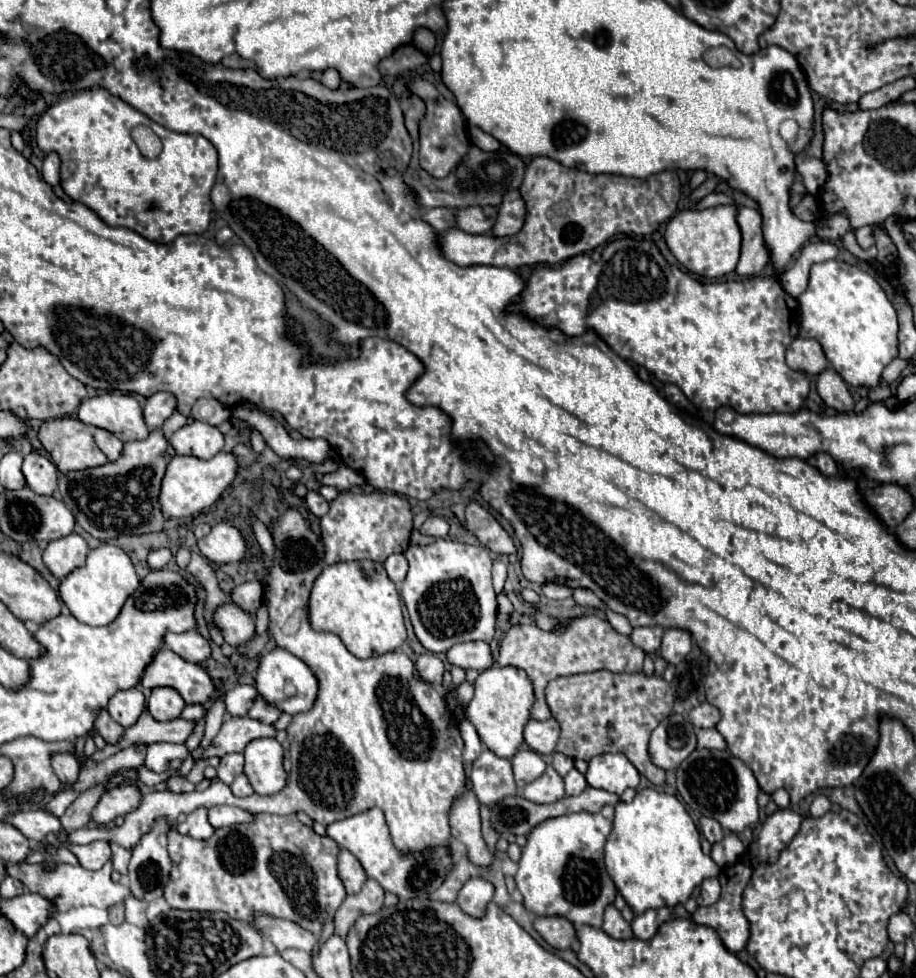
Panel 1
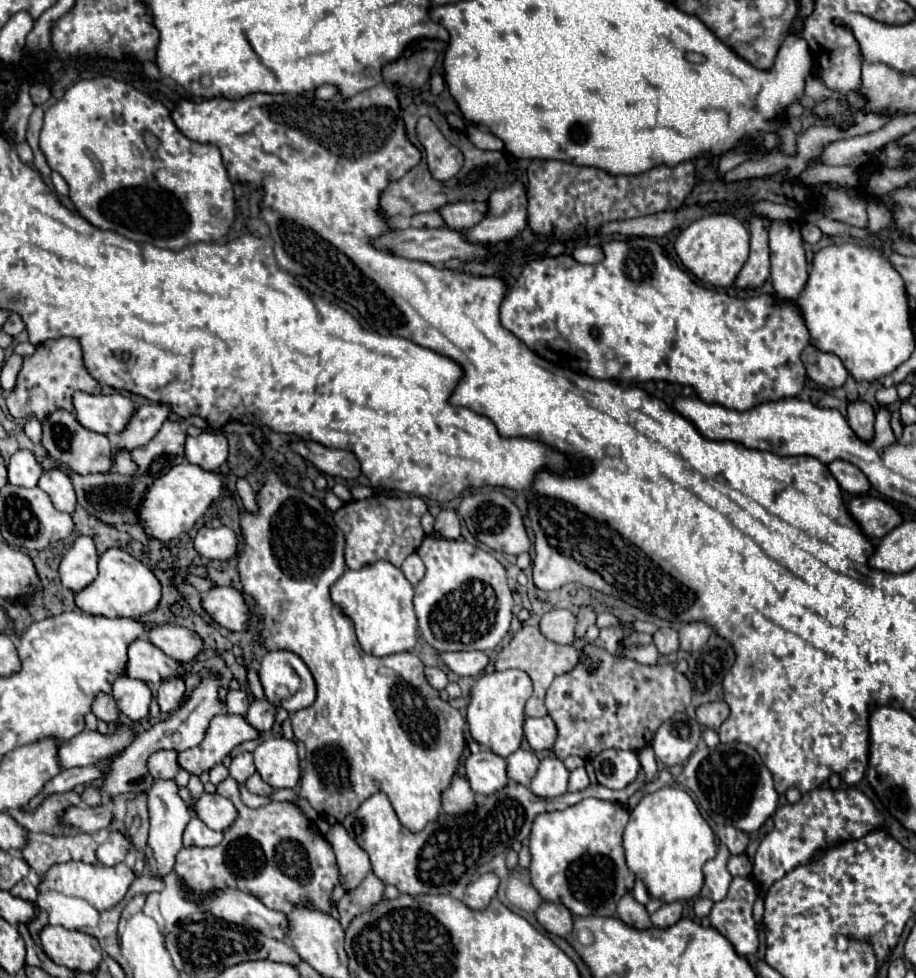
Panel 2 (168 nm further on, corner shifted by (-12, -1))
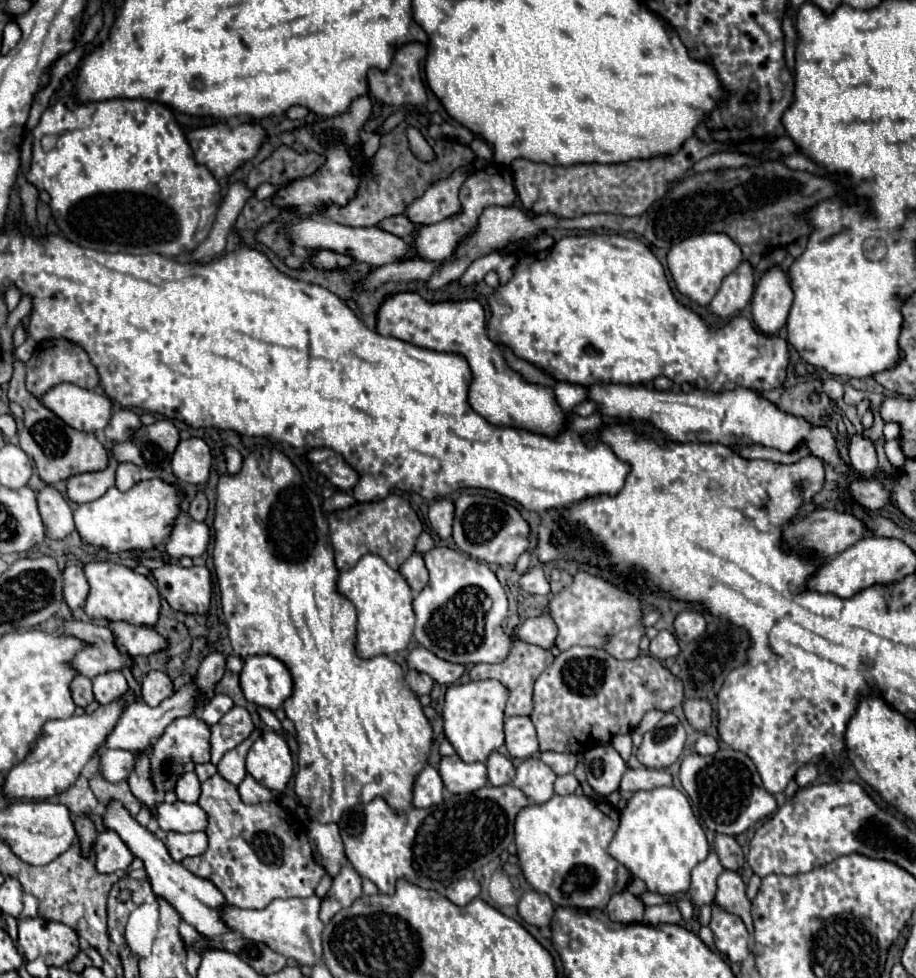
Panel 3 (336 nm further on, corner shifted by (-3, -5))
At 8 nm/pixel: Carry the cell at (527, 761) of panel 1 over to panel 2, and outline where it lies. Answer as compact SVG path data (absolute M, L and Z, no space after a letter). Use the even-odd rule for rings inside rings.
M519 748L511 756L507 756L507 776L513 782L519 782L523 786L529 786L533 774L537 772L537 762L539 758L535 756L533 750Z

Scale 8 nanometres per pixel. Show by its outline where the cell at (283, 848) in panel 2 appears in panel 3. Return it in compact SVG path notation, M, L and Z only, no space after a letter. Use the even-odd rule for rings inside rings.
M220 774L202 784L198 804L208 814L208 850L182 864L202 878L210 878L232 906L262 910L276 898L308 898L326 870L312 858L306 828L276 800L244 804L236 786Z

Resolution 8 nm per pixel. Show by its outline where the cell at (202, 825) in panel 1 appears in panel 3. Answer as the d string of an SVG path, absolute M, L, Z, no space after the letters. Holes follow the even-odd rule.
M166 832L164 846L168 848L170 856L176 862L182 862L188 856L200 856L208 848L208 836L204 832L188 832L188 834Z

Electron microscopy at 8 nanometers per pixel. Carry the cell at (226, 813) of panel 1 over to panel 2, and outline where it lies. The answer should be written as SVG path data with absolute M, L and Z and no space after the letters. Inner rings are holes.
M203 792L191 804L191 816L205 822L211 830L225 830L237 818L237 810L233 808L233 804L227 798L223 798L219 794Z

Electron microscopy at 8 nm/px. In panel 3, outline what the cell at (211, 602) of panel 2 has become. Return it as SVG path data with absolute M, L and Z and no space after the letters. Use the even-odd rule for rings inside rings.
M166 564L164 568L154 570L154 578L160 594L174 610L184 614L208 614L212 584L206 566L184 568L178 564Z

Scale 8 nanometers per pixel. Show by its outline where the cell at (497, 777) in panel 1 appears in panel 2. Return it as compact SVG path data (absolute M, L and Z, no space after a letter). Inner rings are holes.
M481 748L477 754L469 754L463 762L465 778L475 794L493 794L505 786L505 758L493 754L489 748Z

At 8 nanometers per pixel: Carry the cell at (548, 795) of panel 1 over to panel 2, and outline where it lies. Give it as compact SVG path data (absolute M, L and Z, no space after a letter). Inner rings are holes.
M543 758L529 788L539 798L555 798L567 792L567 780L569 770L559 758Z

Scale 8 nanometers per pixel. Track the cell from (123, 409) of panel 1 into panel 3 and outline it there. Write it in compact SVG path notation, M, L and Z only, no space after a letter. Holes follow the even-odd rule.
M58 384L42 396L42 404L74 430L98 432L112 418L112 402L106 396L74 384Z

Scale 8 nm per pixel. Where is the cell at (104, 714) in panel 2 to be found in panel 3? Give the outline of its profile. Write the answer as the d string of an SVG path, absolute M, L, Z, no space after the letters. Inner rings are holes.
M78 674L72 682L72 696L74 696L76 706L82 706L82 708L86 708L90 702L94 702L96 698L92 694L92 680Z

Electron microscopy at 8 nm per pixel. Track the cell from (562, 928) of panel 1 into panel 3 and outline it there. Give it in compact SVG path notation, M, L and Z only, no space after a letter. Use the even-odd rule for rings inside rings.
M526 892L518 904L518 914L532 926L550 926L552 916L554 916L556 908L552 904L552 900L546 894L540 892Z

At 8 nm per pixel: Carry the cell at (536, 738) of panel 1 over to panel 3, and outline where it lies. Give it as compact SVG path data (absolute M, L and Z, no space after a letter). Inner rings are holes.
M506 718L504 734L506 734L506 748L512 758L524 760L538 754L536 728L532 726L530 718Z

